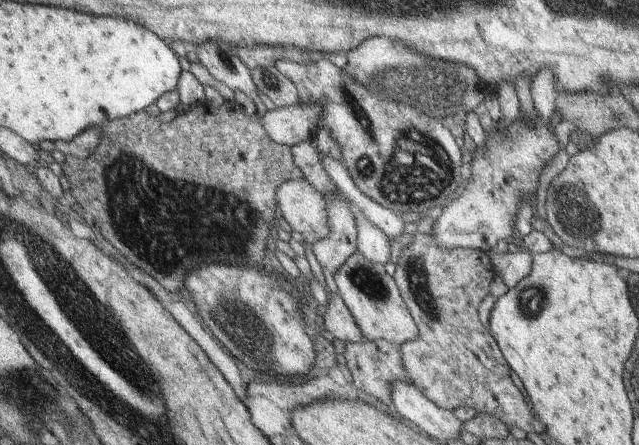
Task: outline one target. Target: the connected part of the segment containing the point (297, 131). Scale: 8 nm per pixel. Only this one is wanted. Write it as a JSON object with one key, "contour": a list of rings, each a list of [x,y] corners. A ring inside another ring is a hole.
{"contour":[[[297,102],[288,107],[266,110],[259,119],[271,141],[292,147],[303,141],[313,141],[322,116],[321,105]]]}

